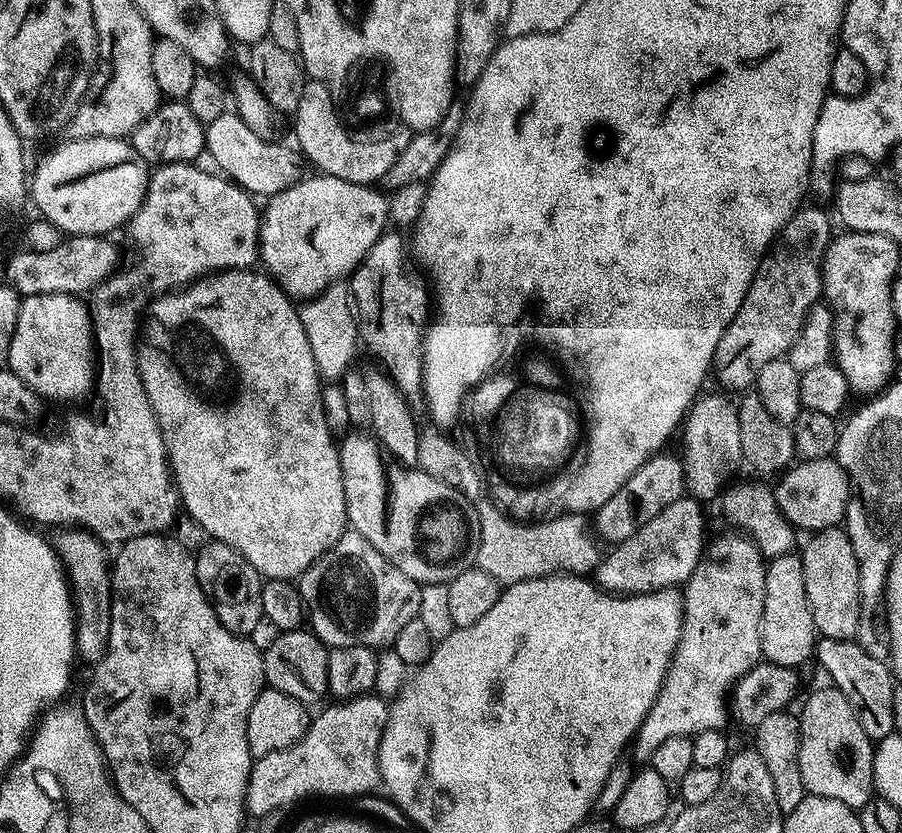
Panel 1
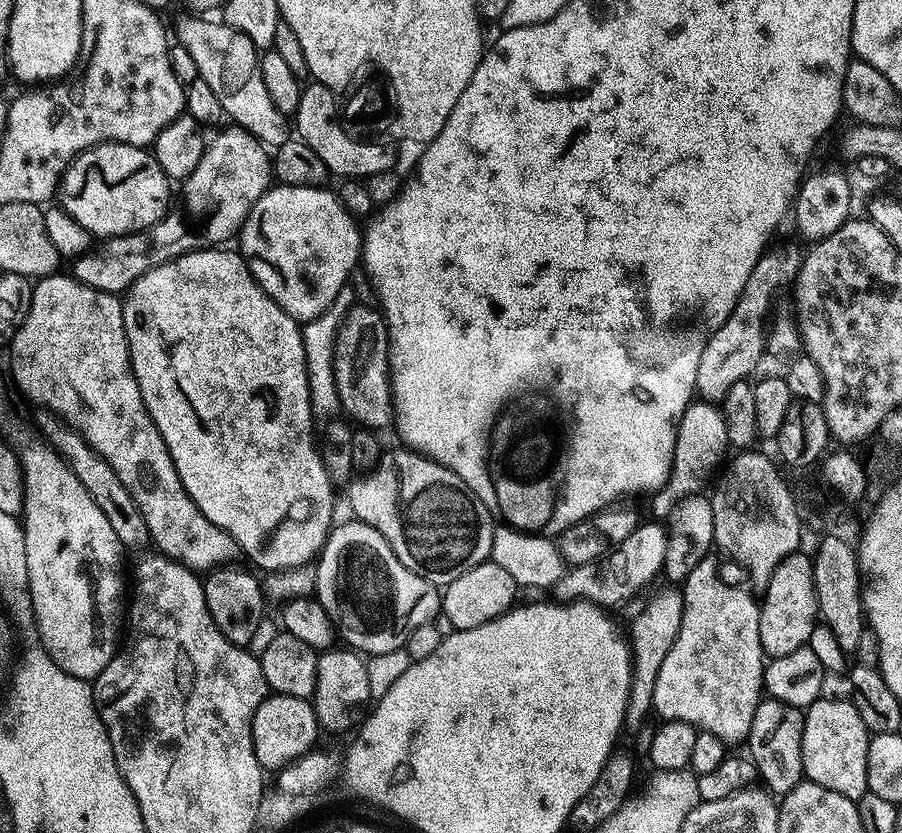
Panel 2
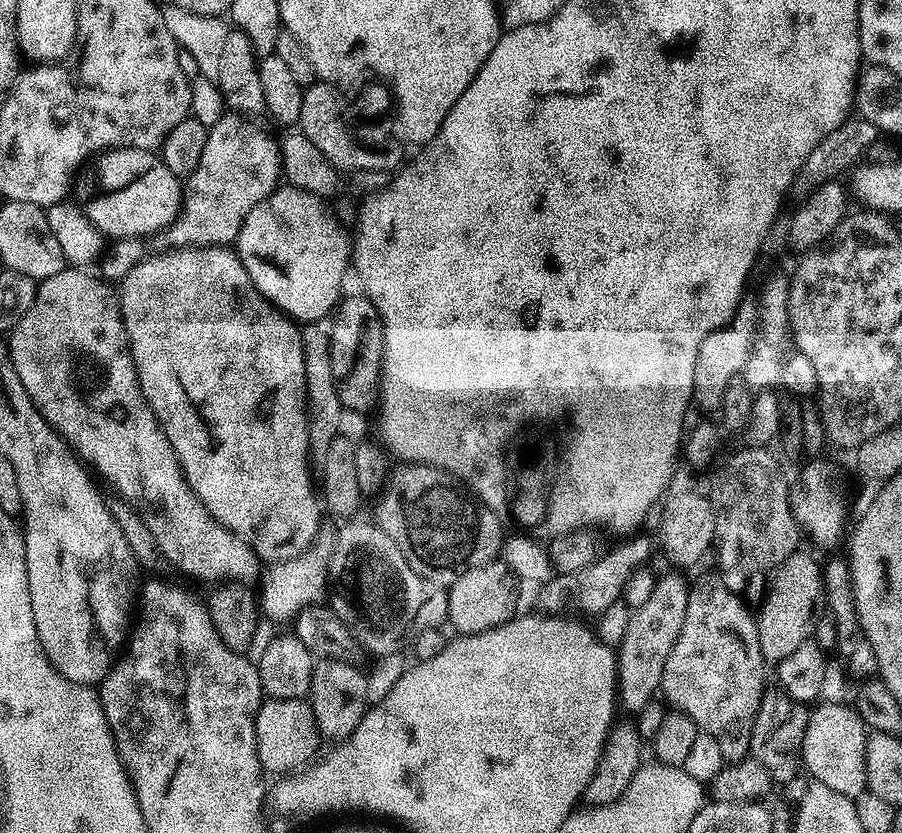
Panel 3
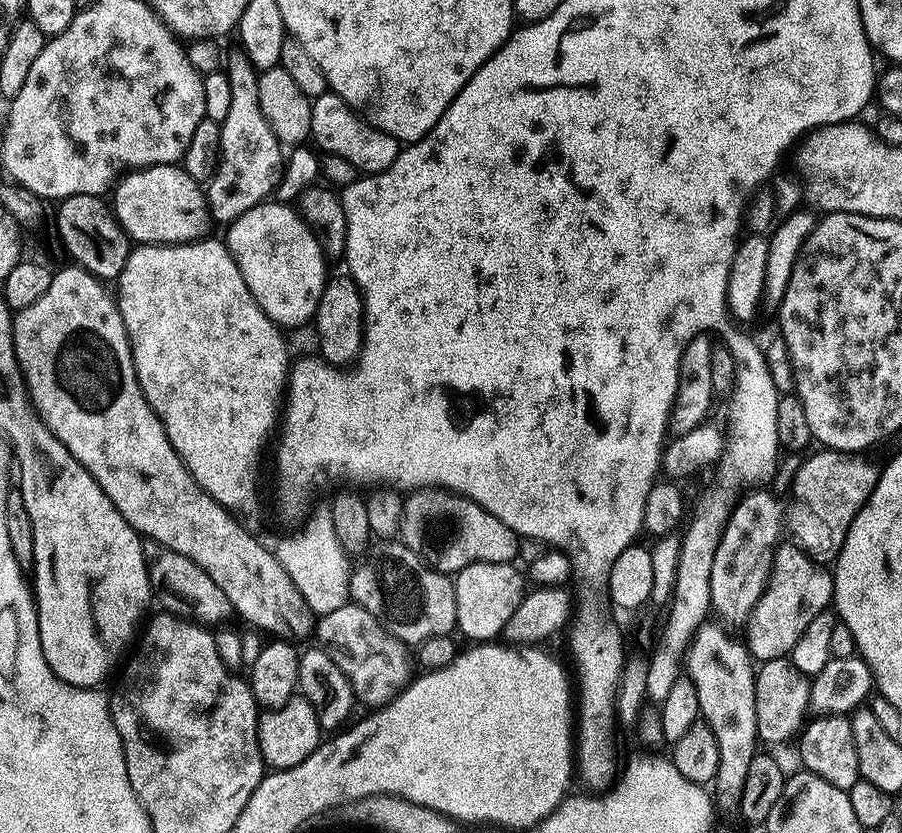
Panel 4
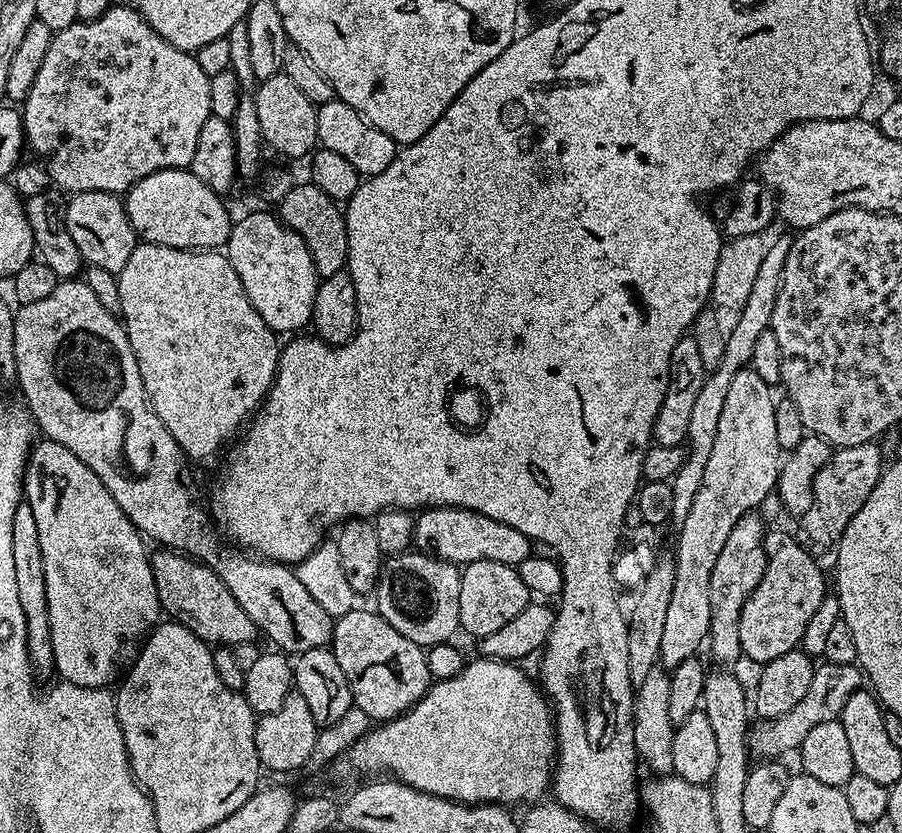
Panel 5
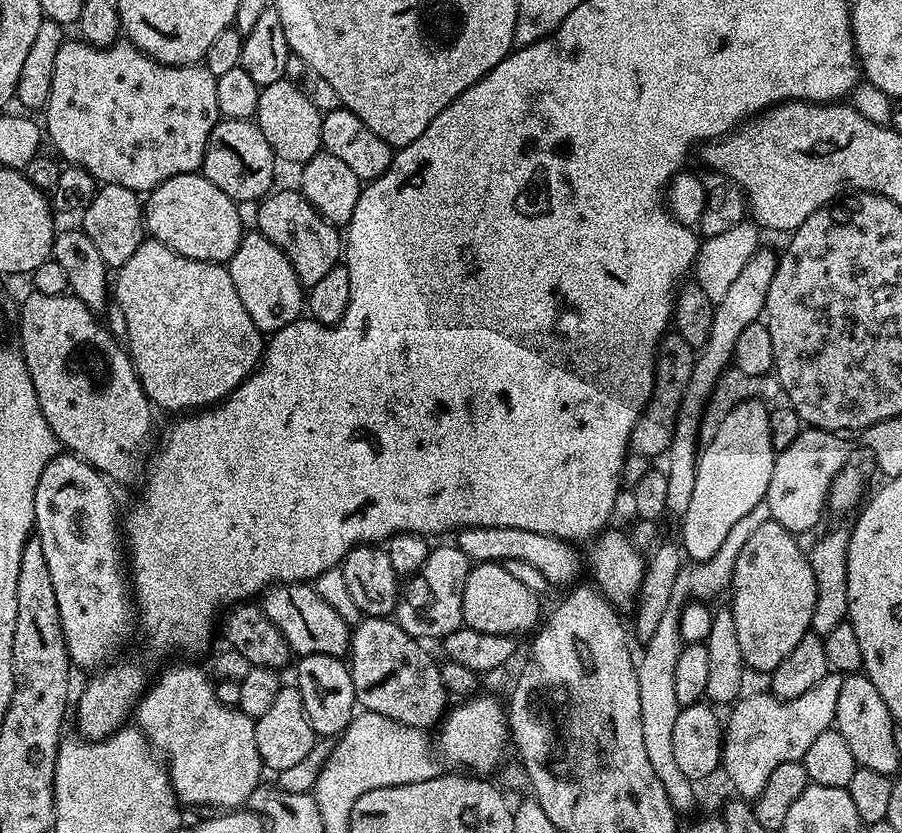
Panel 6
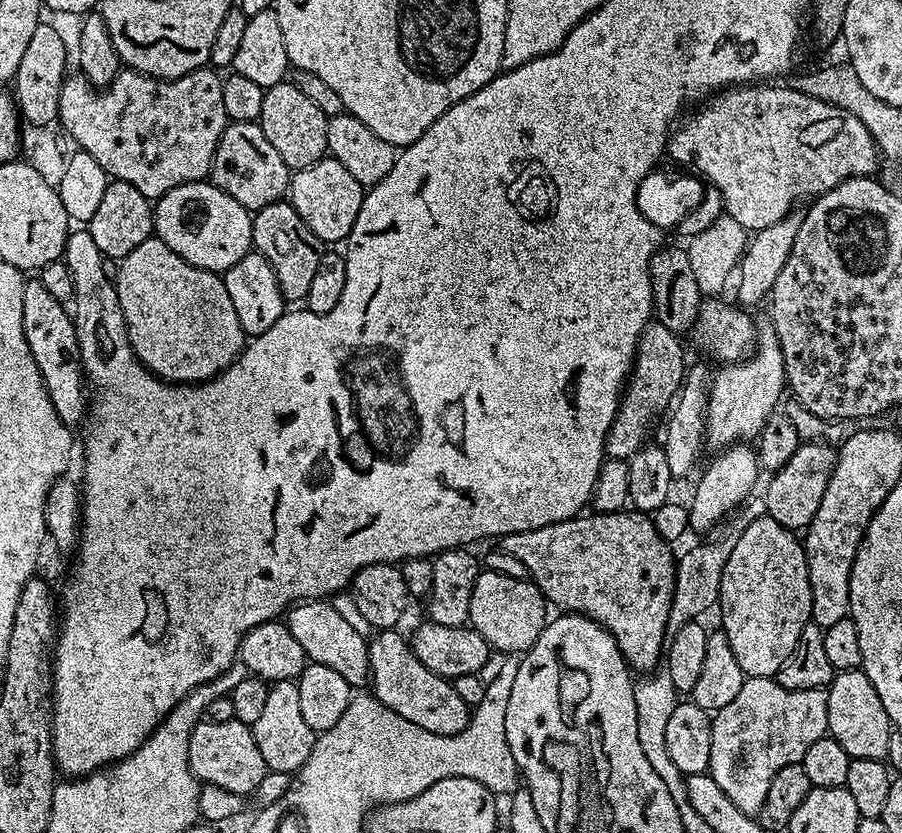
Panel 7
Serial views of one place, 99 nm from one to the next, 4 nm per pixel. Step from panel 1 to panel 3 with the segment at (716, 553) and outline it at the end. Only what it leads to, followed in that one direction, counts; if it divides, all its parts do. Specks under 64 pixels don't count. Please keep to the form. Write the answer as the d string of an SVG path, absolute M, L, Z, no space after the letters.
M700 588L689 591L688 605L686 606L686 622L682 622L682 634L678 634L678 642L674 642L674 650L670 650L670 658L666 658L666 666L664 667L664 676L660 679L659 687L664 690L665 694L673 700L675 707L687 713L688 717L696 723L697 729L701 732L708 732L718 742L719 748L722 750L722 758L728 764L737 764L739 760L749 759L752 747L750 746L750 738L752 737L752 727L754 726L754 718L758 714L758 706L760 700L766 691L764 685L764 668L766 669L766 661L762 658L760 647L758 646L758 634L756 633L756 621L753 613L748 613L749 609L741 600L739 595L736 596L728 588Z

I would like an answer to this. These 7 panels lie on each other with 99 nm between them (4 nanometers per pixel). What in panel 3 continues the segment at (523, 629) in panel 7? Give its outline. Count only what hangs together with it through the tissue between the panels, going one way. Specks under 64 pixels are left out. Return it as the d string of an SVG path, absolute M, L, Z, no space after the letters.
M493 562L477 568L467 567L457 576L460 577L453 582L452 588L447 589L447 623L453 624L458 630L457 633L485 632L491 628L502 626L517 615L516 603L520 600L519 594L516 593L518 577L509 570L507 564Z

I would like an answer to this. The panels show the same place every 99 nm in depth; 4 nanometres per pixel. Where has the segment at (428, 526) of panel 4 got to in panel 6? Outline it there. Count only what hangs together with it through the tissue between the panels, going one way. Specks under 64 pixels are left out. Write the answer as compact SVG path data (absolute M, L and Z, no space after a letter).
M461 528L455 533L456 547L466 554L469 560L482 564L517 560L530 562L537 570L546 574L549 585L571 585L580 572L580 556L573 545L567 540L559 540L550 534L534 534L534 530L518 530L517 528Z

